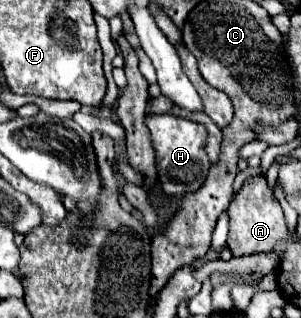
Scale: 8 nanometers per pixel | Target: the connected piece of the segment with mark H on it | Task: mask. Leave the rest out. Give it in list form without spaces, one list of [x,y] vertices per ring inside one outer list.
[[[172,113],[148,115],[146,125],[152,133],[152,145],[154,145],[158,161],[160,161],[158,181],[160,181],[162,191],[168,197],[198,191],[202,187],[202,183],[206,181],[208,169],[210,169],[210,159],[206,153],[206,137],[208,137],[206,127],[196,123],[196,121],[176,117]]]

